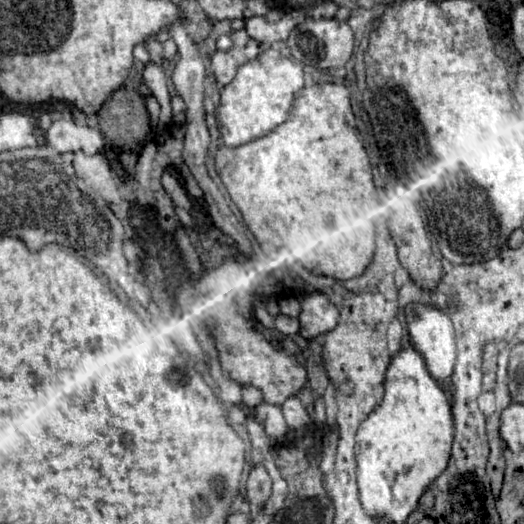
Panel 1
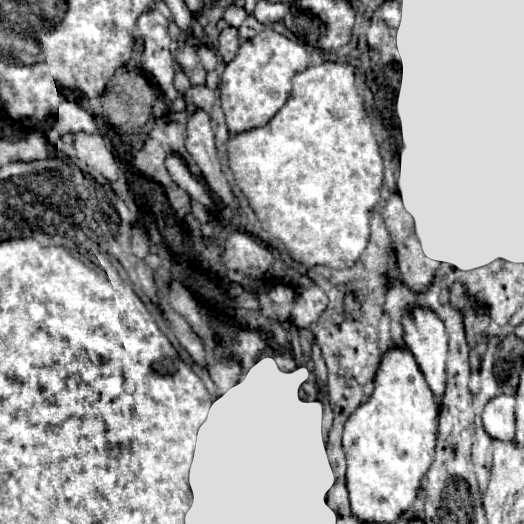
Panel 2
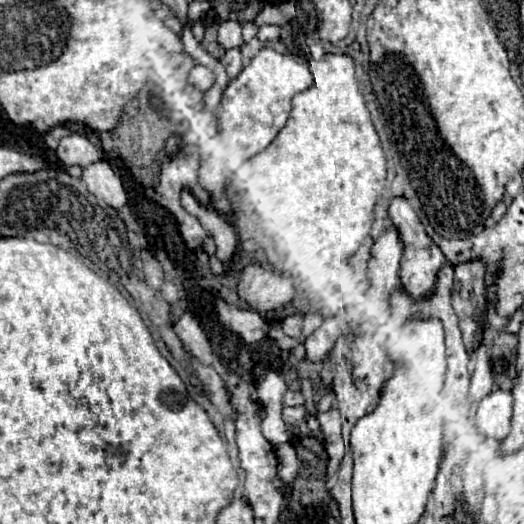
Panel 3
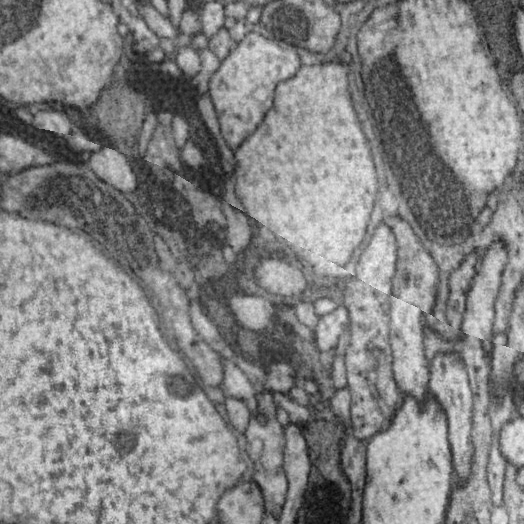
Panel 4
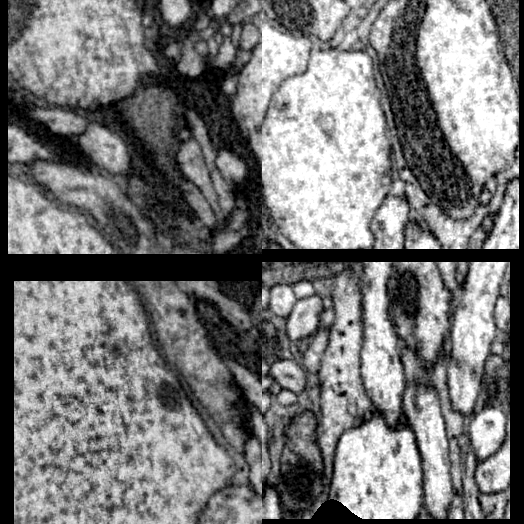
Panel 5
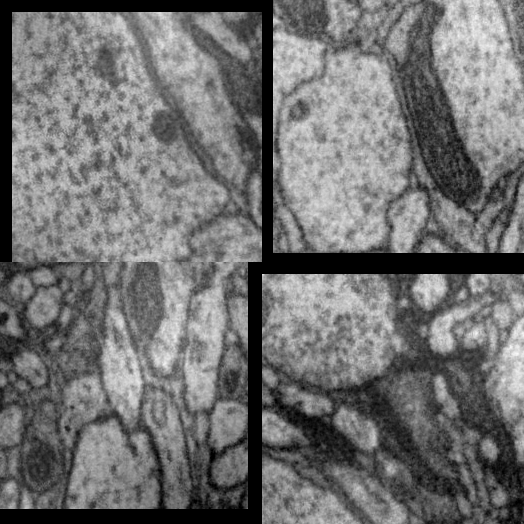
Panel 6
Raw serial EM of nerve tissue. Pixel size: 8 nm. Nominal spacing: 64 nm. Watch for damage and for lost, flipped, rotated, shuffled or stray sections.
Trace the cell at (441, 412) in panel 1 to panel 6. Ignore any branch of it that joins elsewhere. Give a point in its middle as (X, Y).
(114, 494)

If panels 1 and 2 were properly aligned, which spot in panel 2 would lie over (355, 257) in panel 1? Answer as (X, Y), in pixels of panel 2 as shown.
(345, 248)

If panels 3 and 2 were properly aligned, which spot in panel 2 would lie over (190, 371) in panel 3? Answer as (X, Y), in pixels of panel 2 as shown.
(180, 338)

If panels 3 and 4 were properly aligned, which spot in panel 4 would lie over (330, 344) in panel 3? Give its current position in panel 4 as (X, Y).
(339, 331)

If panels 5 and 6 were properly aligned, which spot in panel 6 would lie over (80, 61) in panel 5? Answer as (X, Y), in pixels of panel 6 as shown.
(334, 343)

